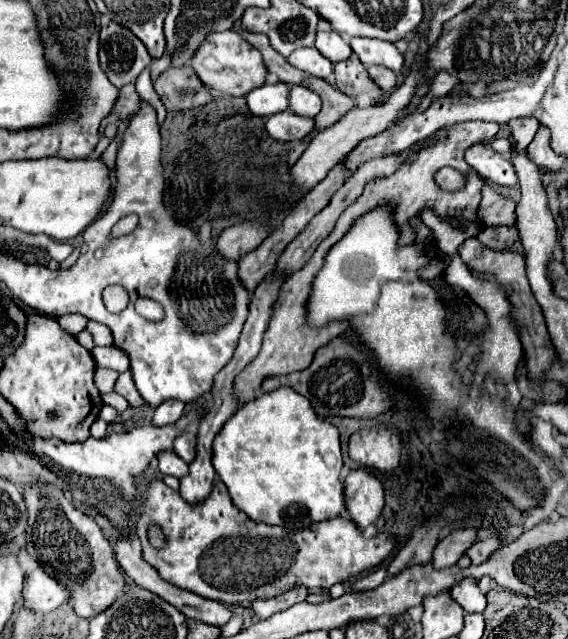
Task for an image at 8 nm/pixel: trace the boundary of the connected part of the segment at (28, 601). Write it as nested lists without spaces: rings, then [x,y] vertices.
[[[36,569],[34,573],[30,573],[28,587],[24,589],[22,597],[24,607],[30,607],[36,613],[50,613],[62,603],[66,603],[72,595],[60,581],[56,581],[44,569]]]

